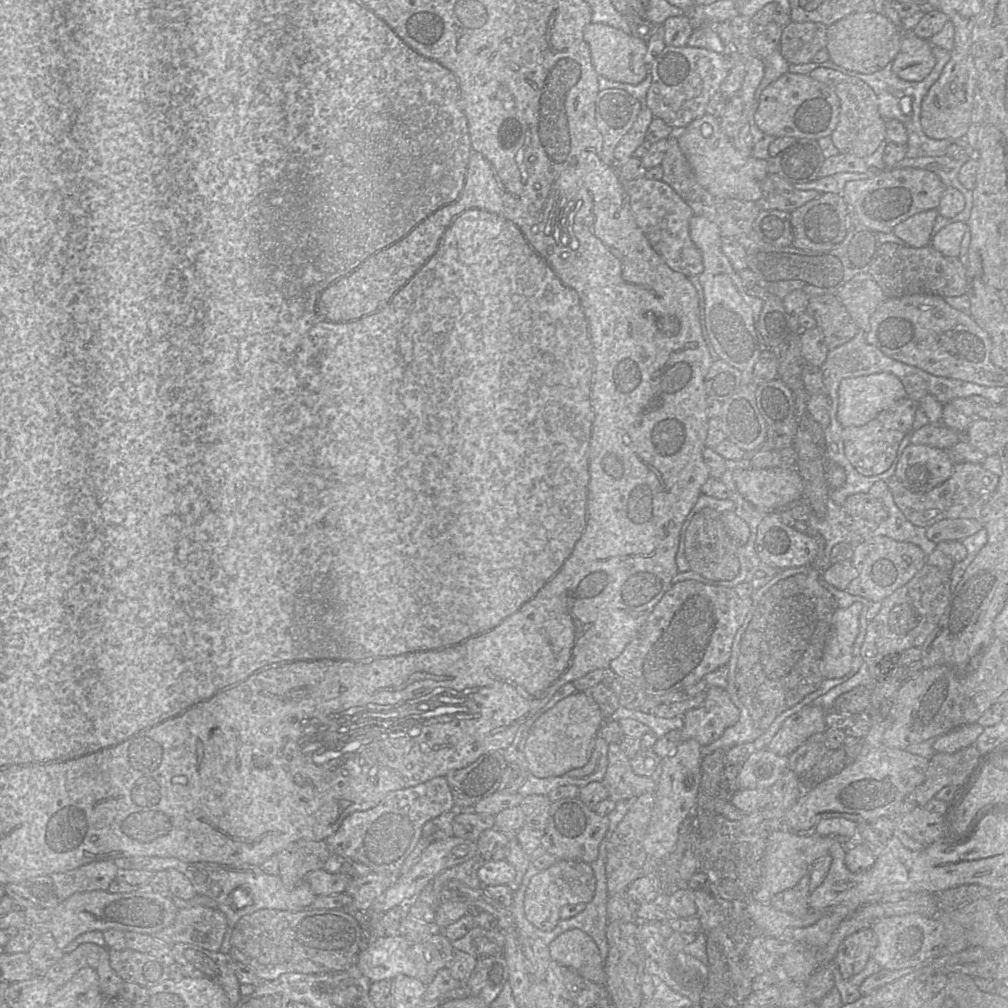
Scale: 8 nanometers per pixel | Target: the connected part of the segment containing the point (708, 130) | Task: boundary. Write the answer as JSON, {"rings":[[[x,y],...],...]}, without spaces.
{"rings":[[[705,114],[701,118],[692,121],[685,127],[684,133],[677,139],[678,145],[686,157],[696,181],[716,198],[732,198],[742,201],[757,201],[762,196],[762,184],[768,172],[768,162],[753,156],[744,156],[737,150],[720,125],[719,118]]]}

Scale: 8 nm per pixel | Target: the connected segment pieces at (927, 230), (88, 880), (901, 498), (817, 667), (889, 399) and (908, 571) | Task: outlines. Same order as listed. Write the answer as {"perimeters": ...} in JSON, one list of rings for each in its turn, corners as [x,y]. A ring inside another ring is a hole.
{"perimeters":[[[[937,208],[919,212],[897,224],[893,232],[907,246],[915,248],[927,246],[938,214]]],[[[96,861],[73,870],[50,875],[55,886],[55,896],[60,901],[74,893],[106,891],[116,880],[117,866],[114,861]]],[[[961,462],[955,463],[954,473],[947,481],[925,493],[911,492],[895,476],[888,480],[888,485],[896,505],[907,520],[927,529],[945,519],[980,520],[982,509],[994,494],[998,482],[999,476],[981,464]]],[[[813,565],[812,567],[814,569],[804,571],[803,573],[795,574],[772,586],[769,589],[769,591],[765,594],[765,596],[762,598],[762,600],[760,600],[760,603],[758,607],[755,609],[755,611],[753,610],[753,603],[752,603],[751,611],[747,615],[743,625],[737,631],[733,641],[731,657],[728,662],[729,673],[728,673],[727,691],[729,692],[729,694],[737,694],[740,697],[741,701],[749,711],[754,726],[763,731],[767,729],[770,726],[770,724],[775,720],[775,718],[779,716],[782,712],[798,704],[808,694],[819,689],[821,684],[825,680],[825,677],[821,672],[821,662],[824,654],[824,649],[829,641],[833,629],[833,616],[839,609],[839,607],[832,593],[821,583],[821,578],[823,578],[823,574],[825,571],[820,571]]],[[[882,372],[846,378],[841,381],[839,386],[837,419],[843,428],[862,426],[876,418],[883,410],[906,397],[908,395],[902,381],[892,373]]],[[[876,536],[856,545],[852,563],[858,576],[850,583],[850,594],[873,602],[882,602],[898,588],[907,584],[926,564],[923,550],[909,542],[898,541],[888,536]]]]}

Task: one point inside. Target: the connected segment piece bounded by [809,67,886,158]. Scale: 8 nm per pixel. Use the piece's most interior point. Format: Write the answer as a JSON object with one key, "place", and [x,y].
{"place":[860,130]}

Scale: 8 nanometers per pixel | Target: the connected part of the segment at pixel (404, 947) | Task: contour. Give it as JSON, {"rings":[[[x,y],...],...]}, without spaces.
{"rings":[[[401,935],[374,939],[360,952],[357,967],[371,982],[392,980],[399,974],[416,978],[417,969],[409,957],[411,946]]]}

